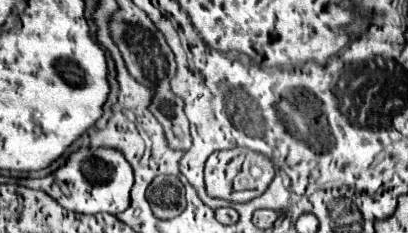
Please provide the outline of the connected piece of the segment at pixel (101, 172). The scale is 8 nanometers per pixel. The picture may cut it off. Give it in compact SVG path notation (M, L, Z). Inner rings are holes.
M80 148L78 152L70 154L66 166L62 166L48 178L22 178L20 184L46 192L62 208L72 212L120 214L130 206L130 188L134 184L134 176L132 176L132 166L118 150L100 148L92 152L90 148Z

